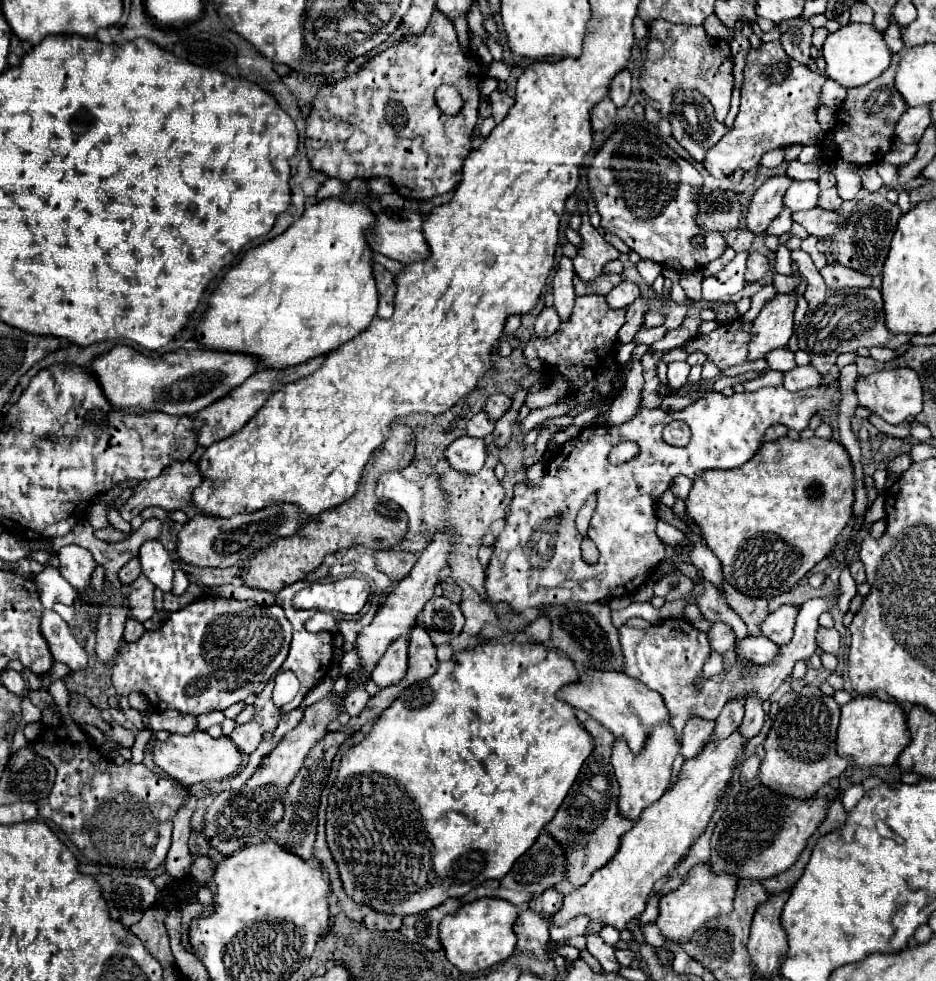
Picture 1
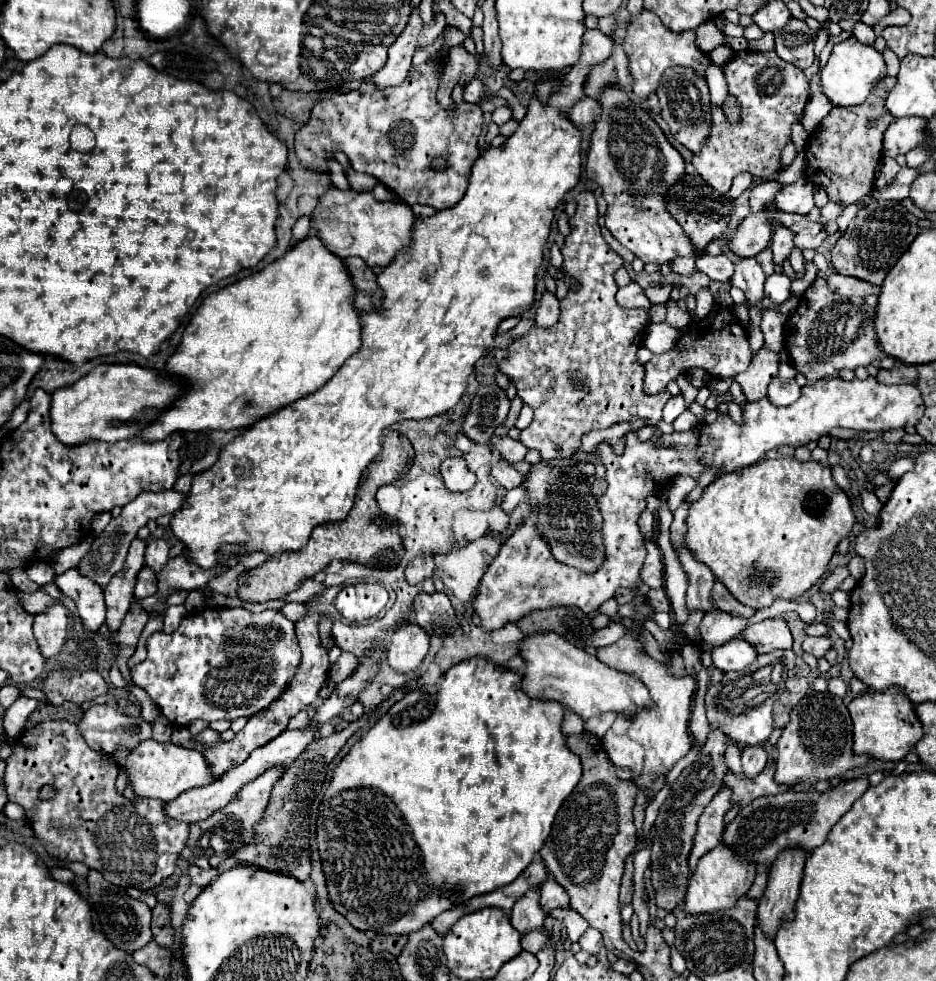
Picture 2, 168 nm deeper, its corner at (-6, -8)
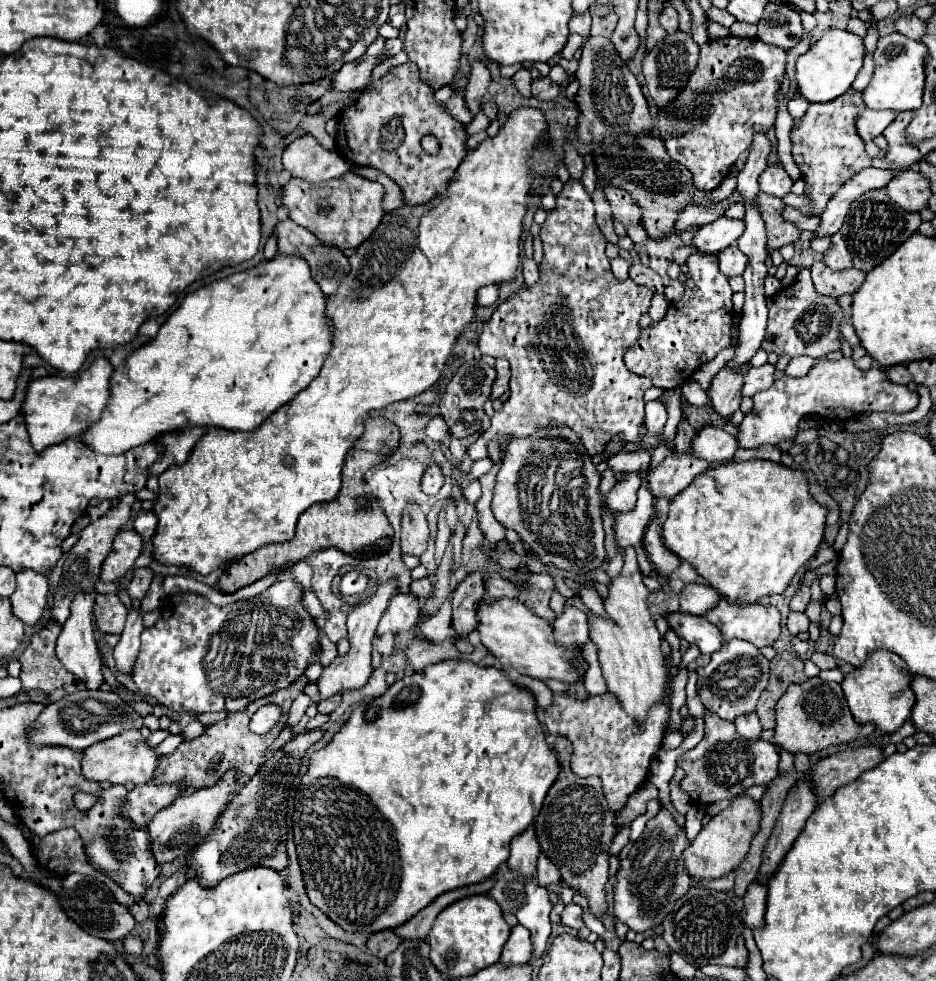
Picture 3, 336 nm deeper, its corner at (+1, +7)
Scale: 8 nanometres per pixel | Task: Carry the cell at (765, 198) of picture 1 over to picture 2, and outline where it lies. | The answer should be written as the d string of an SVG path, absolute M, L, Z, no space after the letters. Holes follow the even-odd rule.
M762 211L748 215L734 235L728 239L728 249L738 257L756 257L770 243L772 227Z

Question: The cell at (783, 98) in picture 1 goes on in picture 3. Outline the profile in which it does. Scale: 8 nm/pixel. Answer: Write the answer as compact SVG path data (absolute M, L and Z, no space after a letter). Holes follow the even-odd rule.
M727 36L721 40L709 40L701 46L699 68L691 76L691 84L681 92L679 100L659 112L655 132L663 138L667 152L673 160L685 164L693 174L693 184L701 190L713 190L729 174L729 166L753 144L755 134L767 134L777 118L777 90L783 82L787 66L787 52L763 44L759 38Z

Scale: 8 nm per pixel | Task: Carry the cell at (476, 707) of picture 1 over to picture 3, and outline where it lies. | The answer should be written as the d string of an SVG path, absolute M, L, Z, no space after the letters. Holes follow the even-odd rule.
M443 660L431 664L423 672L397 680L383 696L361 702L333 740L311 756L309 772L303 776L303 792L299 792L299 796L303 796L303 816L295 820L295 842L309 900L349 932L379 932L405 924L443 892L491 878L509 858L511 840L533 824L545 794L559 776L561 766L557 754L547 744L545 736L543 724L537 718L535 696L527 688L511 682L503 670L477 666L469 660Z

